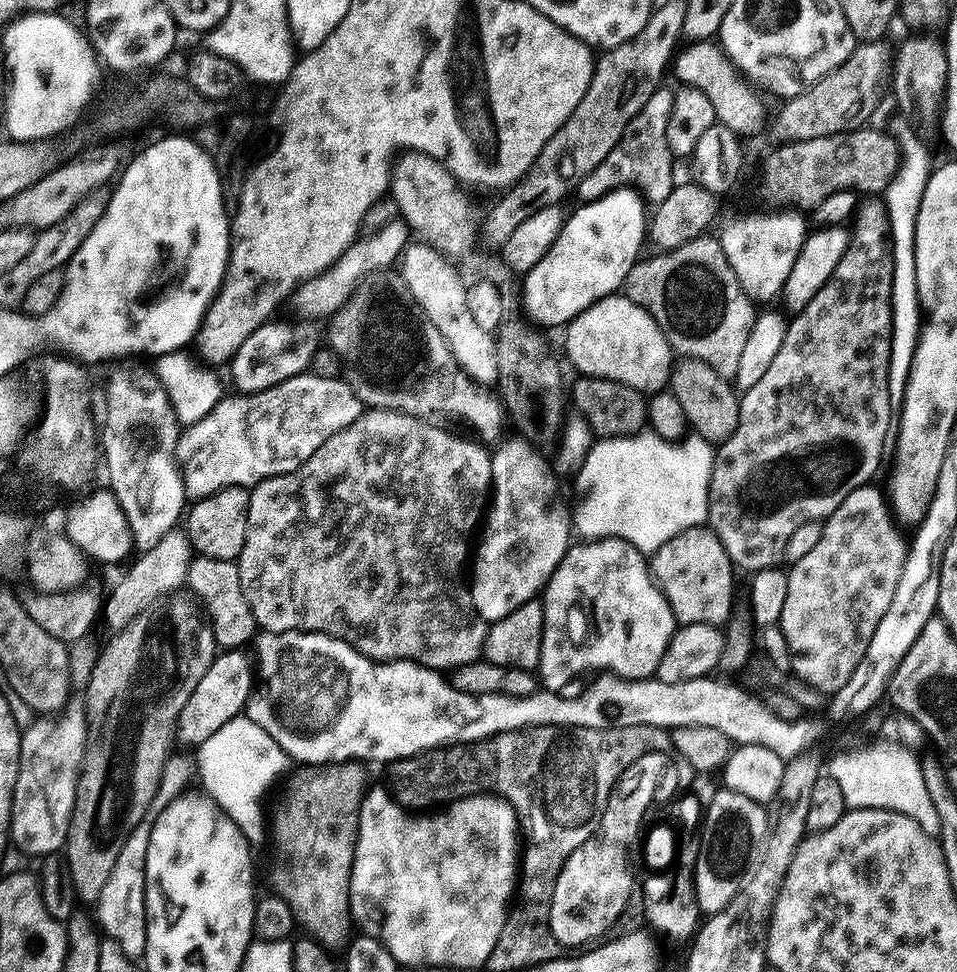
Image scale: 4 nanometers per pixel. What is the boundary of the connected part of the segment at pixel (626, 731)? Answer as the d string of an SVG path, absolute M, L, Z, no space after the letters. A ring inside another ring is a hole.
M613 722L609 728L563 728L552 724L552 732L548 732L548 724L543 724L500 732L497 736L487 736L484 740L434 748L431 752L420 752L416 756L391 761L387 765L386 787L392 793L393 800L405 810L428 810L433 806L447 806L454 800L465 800L467 796L478 796L487 790L491 795L505 800L515 810L524 839L522 850L530 850L529 838L534 834L534 816L540 816L544 824L554 828L556 832L594 834L594 830L598 830L598 822L612 793L612 787L628 769L630 762L638 762L638 758L642 758L642 754L647 752L672 751L669 729L658 726L618 725Z

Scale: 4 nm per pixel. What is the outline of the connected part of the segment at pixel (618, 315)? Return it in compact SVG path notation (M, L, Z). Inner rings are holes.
M605 296L569 320L566 331L564 348L577 373L617 380L645 394L661 391L669 383L674 363L672 347L652 315L627 296Z

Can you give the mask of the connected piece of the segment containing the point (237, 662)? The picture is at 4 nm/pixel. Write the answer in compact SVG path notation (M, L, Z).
M224 650L217 655L212 664L202 674L202 682L194 686L194 694L182 706L182 714L176 720L177 729L196 728L197 745L206 742L214 730L222 730L228 720L241 715L254 691L254 666L253 663L245 663L244 658L249 653L244 650Z

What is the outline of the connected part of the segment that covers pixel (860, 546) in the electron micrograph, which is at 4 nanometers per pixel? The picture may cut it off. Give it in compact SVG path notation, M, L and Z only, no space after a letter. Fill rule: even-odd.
M872 487L850 493L823 521L822 538L818 538L814 550L787 569L788 593L779 626L791 652L791 671L827 694L846 686L862 661L894 597L909 551L896 529L885 493L883 496Z

